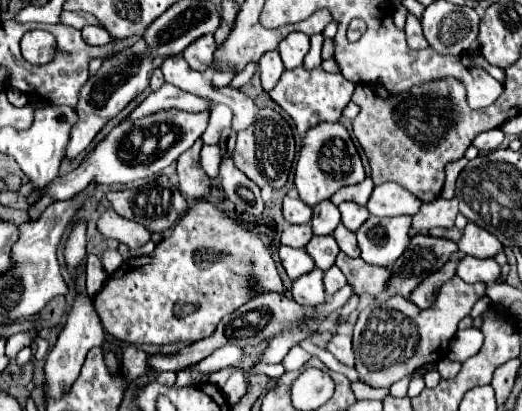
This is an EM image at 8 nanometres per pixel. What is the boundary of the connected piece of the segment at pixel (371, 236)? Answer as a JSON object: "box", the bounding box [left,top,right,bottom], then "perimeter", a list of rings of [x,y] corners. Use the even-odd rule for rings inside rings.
{"box":[357,215,411,267],"perimeter":[[[371,215],[357,231],[357,241],[361,247],[361,259],[391,267],[409,245],[411,215],[399,217],[375,217]]]}

